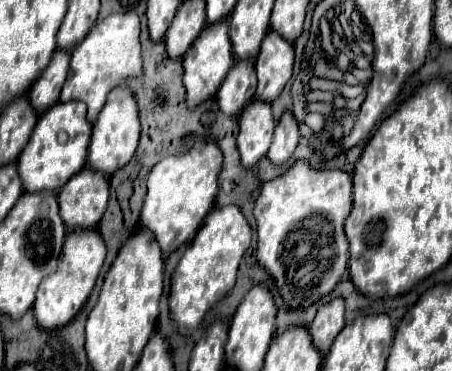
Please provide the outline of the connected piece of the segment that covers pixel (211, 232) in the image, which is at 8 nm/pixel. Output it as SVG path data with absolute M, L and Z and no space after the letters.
M226 205L216 207L208 213L208 219L204 219L204 227L200 227L200 231L196 233L196 243L192 239L172 277L170 311L174 313L174 319L182 333L190 333L192 329L196 329L202 323L206 311L234 285L240 259L250 247L250 237L250 225L240 207Z

